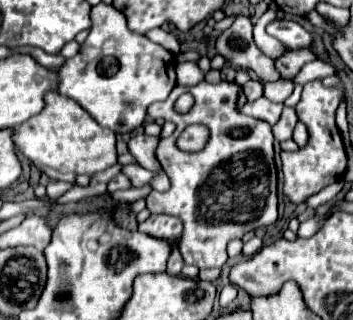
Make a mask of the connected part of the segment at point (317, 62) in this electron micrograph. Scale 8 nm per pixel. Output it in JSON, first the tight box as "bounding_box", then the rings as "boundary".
{"bounding_box":[293,59,336,86],"boundary":[[[315,59],[303,66],[303,68],[299,71],[299,74],[295,76],[295,80],[293,80],[293,82],[297,82],[297,84],[301,84],[303,86],[307,82],[315,79],[323,79],[334,75],[335,72],[336,69],[332,65],[320,59]]]}

